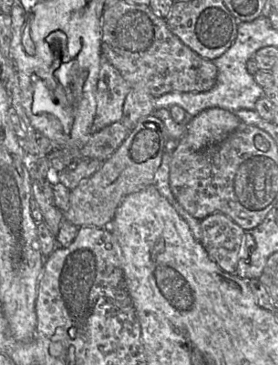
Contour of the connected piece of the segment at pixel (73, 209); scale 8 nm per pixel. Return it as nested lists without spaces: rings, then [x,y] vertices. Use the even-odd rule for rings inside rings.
[[[154,114],[142,117],[132,129],[119,148],[99,167],[89,178],[83,180],[71,190],[69,208],[64,212],[64,219],[72,224],[82,226],[109,227],[118,206],[129,194],[140,191],[150,185],[154,185],[155,173],[160,167],[166,143],[170,137],[164,122]],[[143,129],[152,129],[160,135],[160,148],[152,158],[137,163],[131,158],[130,149],[136,135]]]

